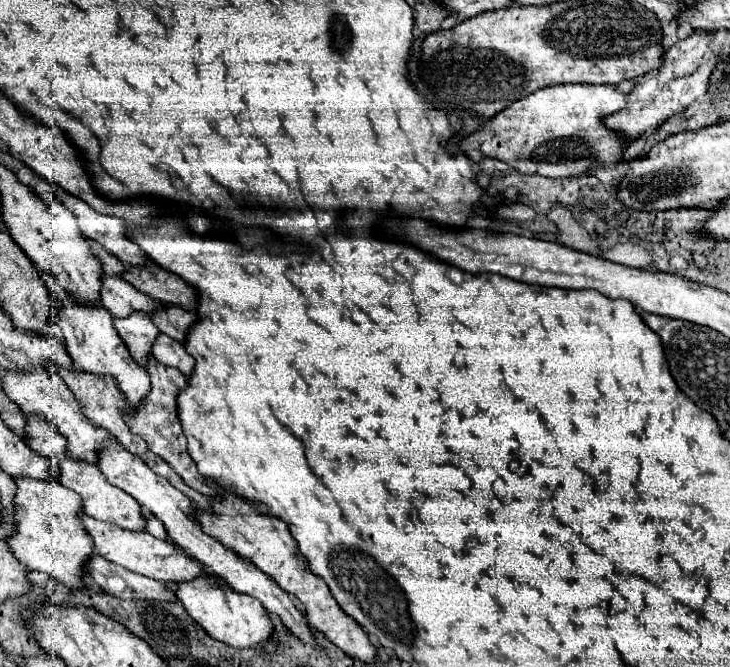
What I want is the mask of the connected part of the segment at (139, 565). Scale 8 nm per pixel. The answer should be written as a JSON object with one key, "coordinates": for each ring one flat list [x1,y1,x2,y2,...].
{"coordinates":[[79,512,79,520,83,522,85,532,93,540,95,554,107,558,109,562,121,564,131,572,143,574,143,576,153,578,153,580,161,580,165,584,175,584,175,582,183,582,183,580,195,580,195,576,205,574,203,566,197,560,193,560,191,556,187,556,185,552,175,548,171,542,163,542,159,538,153,538,147,532,131,532,131,530,123,530,123,528,119,528,115,524,99,522,99,520,83,514,83,512]]}

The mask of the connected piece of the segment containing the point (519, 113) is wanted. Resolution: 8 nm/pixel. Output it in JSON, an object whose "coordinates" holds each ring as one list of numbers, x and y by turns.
{"coordinates":[[606,84,551,86,547,90,529,94,527,98,521,98,519,102,513,102,511,106,507,106,507,110,499,112,495,118,481,124,481,128,477,132,467,136,459,144,459,148,463,152,479,148,483,152,483,156,503,160,523,174,543,174,543,176,551,176,551,178,593,176,593,170,603,168,607,164,619,164,625,158,625,150,627,150,629,142,625,142,625,138,619,132,607,130,607,126,603,124,603,118,607,114,615,114,617,110,623,110,625,106,627,106,627,94,619,92,615,86]]}

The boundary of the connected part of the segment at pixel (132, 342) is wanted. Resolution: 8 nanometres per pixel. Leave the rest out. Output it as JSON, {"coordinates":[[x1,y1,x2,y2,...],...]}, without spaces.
{"coordinates":[[133,312,127,318,113,320,121,340,125,342,129,354,139,362,139,366,147,366,147,354,151,354,151,342,159,334,159,328,151,322,145,312]]}

